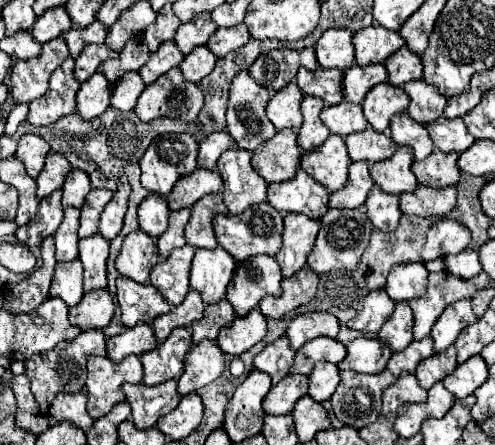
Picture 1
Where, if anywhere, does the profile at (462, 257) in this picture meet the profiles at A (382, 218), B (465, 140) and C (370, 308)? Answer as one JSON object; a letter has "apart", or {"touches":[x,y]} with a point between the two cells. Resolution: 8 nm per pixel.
{"A":"apart","B":"apart","C":"apart"}

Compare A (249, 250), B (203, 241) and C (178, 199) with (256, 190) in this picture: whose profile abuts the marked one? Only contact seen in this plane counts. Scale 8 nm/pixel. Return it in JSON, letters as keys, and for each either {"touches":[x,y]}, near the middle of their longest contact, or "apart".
{"A":{"touches":[247,208]},"B":{"touches":[223,201]},"C":{"touches":[221,178]}}

